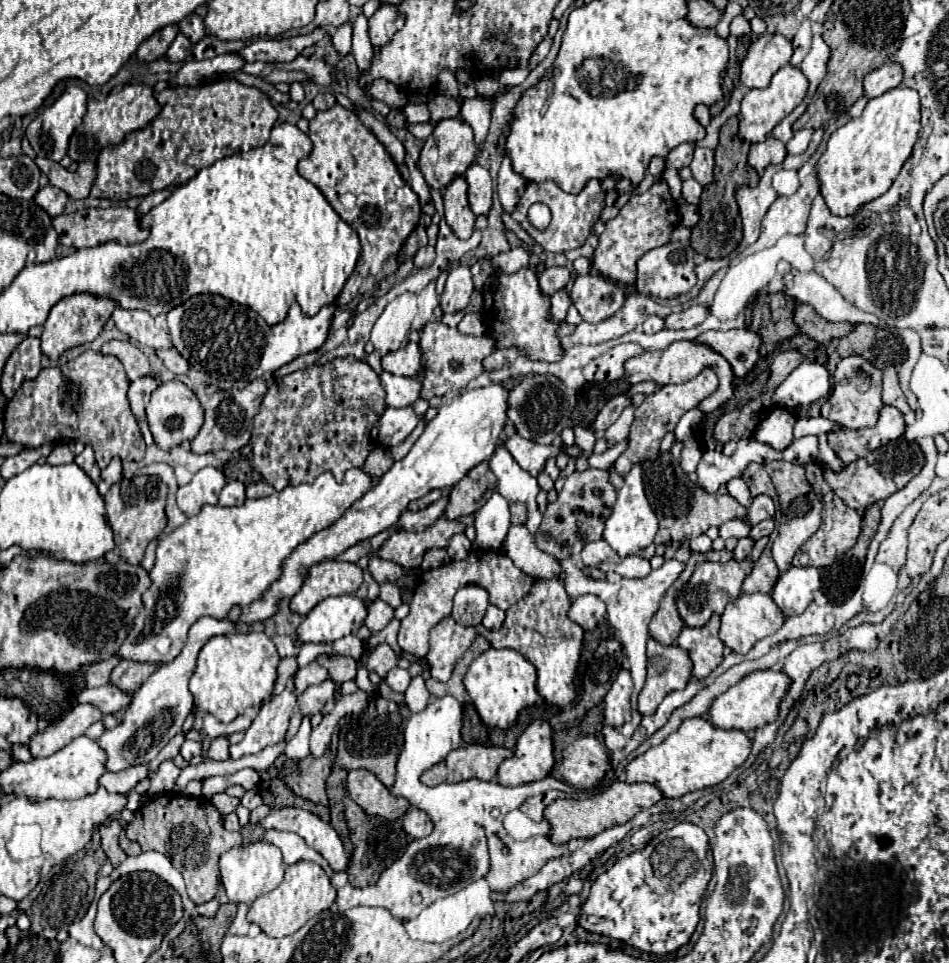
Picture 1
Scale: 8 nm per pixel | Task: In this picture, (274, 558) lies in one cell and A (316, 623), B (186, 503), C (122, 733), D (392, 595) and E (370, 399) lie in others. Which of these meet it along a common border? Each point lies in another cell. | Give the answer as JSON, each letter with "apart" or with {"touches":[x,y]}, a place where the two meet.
{"A":"apart","B":{"touches":[201,507]},"C":{"touches":[187,635]},"D":"apart","E":{"touches":[319,475]}}

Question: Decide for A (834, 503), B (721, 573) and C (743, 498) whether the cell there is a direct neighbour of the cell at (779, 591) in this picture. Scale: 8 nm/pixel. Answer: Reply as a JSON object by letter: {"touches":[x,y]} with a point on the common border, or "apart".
{"A":{"touches":[805,565]},"B":"apart","C":"apart"}

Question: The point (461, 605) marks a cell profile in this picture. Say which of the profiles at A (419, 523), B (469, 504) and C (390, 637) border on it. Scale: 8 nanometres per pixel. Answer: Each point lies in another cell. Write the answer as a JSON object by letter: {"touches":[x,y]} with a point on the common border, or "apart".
{"A":"apart","B":"apart","C":"apart"}

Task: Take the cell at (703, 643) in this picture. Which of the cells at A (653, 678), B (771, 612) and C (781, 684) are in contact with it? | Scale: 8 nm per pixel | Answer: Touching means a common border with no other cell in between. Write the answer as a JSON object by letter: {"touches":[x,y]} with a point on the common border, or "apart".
{"A":{"touches":[688,655]},"B":{"touches":[718,634]},"C":"apart"}

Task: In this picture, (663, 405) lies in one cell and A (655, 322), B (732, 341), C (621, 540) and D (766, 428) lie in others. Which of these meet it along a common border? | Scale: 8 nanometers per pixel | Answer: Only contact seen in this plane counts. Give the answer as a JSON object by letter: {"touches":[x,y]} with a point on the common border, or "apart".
{"A":"apart","B":"apart","C":{"touches":[632,466]},"D":"apart"}

